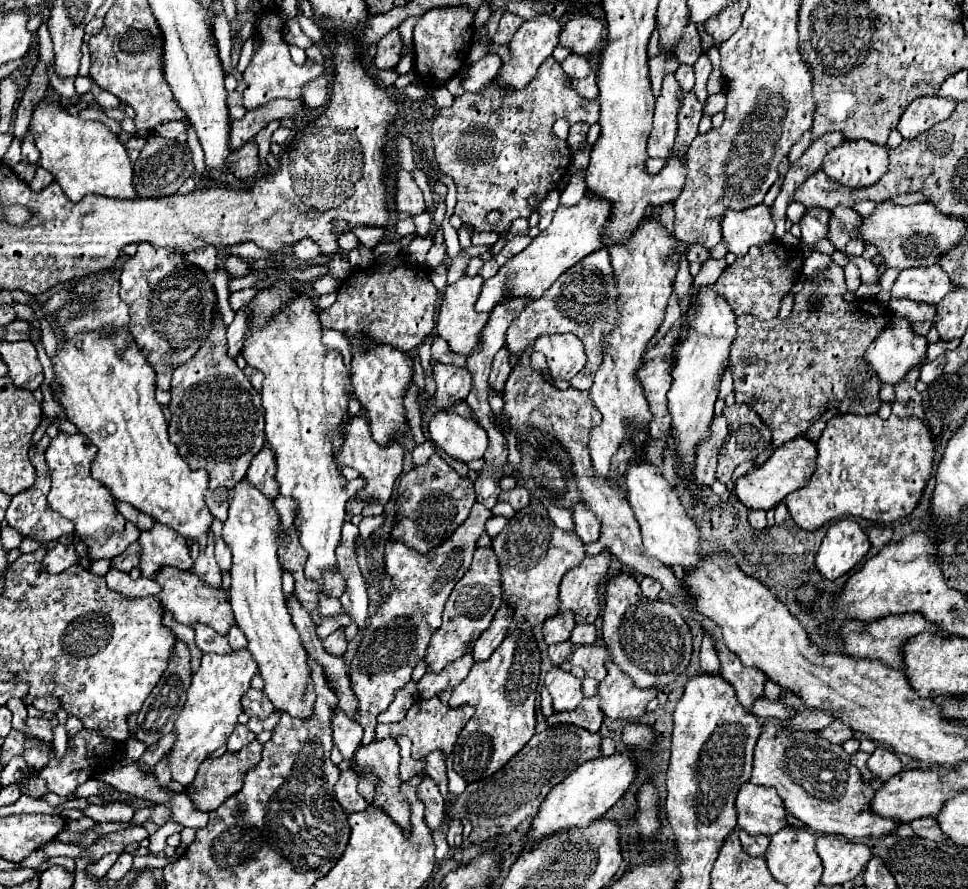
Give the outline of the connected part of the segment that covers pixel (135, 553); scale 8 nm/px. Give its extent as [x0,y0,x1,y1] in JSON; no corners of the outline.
[112,543,140,573]

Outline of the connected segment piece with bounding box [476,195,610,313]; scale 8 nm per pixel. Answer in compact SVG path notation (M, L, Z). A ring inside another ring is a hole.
M584 197L576 207L558 207L552 223L548 229L544 229L532 243L518 255L514 255L506 265L498 269L498 273L484 281L480 297L476 301L478 313L492 313L492 309L502 303L502 299L514 299L524 297L530 301L536 301L542 297L546 289L552 287L552 283L566 273L570 267L574 267L580 259L586 255L598 251L602 247L600 241L600 229L608 223L610 207L606 201L600 201L598 197Z

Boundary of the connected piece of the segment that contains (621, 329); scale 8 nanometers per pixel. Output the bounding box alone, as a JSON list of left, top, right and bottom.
[590,217,686,491]

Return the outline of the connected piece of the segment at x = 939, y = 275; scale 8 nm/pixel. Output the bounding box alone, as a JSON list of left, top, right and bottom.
[892,265,952,305]

